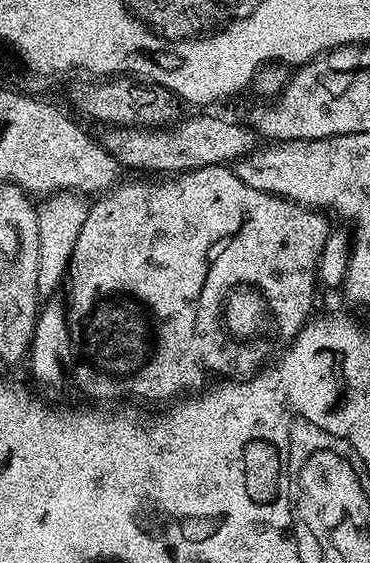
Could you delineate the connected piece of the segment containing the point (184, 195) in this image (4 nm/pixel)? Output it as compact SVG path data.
M218 164L217 166L205 166L201 170L193 170L192 172L180 172L178 174L172 175L170 178L163 178L163 180L158 184L158 179L155 178L141 178L145 180L131 180L128 184L120 183L118 186L110 189L106 194L100 195L98 197L99 200L90 205L88 210L88 217L85 218L85 224L81 228L81 232L77 236L77 242L75 249L72 252L70 269L65 277L65 291L67 290L67 296L65 295L65 303L67 306L67 321L69 322L69 330L71 331L71 343L75 346L75 354L76 361L73 365L73 380L79 383L79 388L84 392L85 395L88 396L88 401L91 402L103 402L99 400L123 400L119 402L139 402L135 400L148 400L151 404L159 404L162 400L167 400L166 402L174 401L176 398L186 397L188 394L194 393L196 390L202 389L204 384L201 382L201 368L203 368L203 364L205 364L205 340L211 340L211 334L213 334L213 290L219 290L219 292L226 292L226 290L221 290L221 278L217 280L217 268L215 268L215 274L211 274L213 272L213 268L209 268L211 264L217 264L217 262L213 262L213 258L215 256L221 256L223 252L223 240L225 240L225 236L227 238L233 238L233 240L227 240L227 244L231 246L241 246L241 244L255 244L255 256L257 256L257 260L269 260L269 262L255 262L257 266L255 266L255 280L252 282L250 287L262 292L264 300L267 302L267 306L270 312L270 315L274 317L276 314L281 314L281 318L285 318L285 326L281 326L277 329L278 335L280 337L285 338L284 341L290 342L294 340L295 335L300 332L301 329L305 325L307 325L308 320L312 319L313 312L311 312L311 307L315 304L315 288L317 289L317 277L315 275L315 271L317 270L317 262L321 258L321 249L325 246L325 238L327 237L327 233L329 231L329 225L327 225L328 217L324 215L322 211L306 208L304 204L295 204L292 200L286 200L284 196L274 196L273 194L269 194L268 192L262 192L261 190L253 190L253 186L245 186L245 182L241 182L241 178L237 178L237 174L226 164Z

